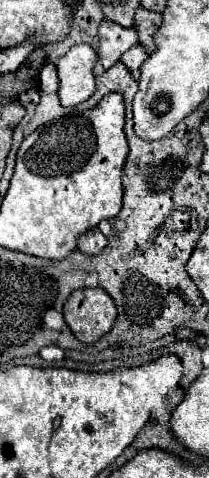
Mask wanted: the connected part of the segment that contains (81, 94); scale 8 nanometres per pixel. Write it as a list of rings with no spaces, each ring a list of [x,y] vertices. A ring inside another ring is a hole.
[[[89,45],[71,47],[59,61],[59,99],[63,107],[75,107],[95,93],[93,65],[97,61],[97,51]]]

